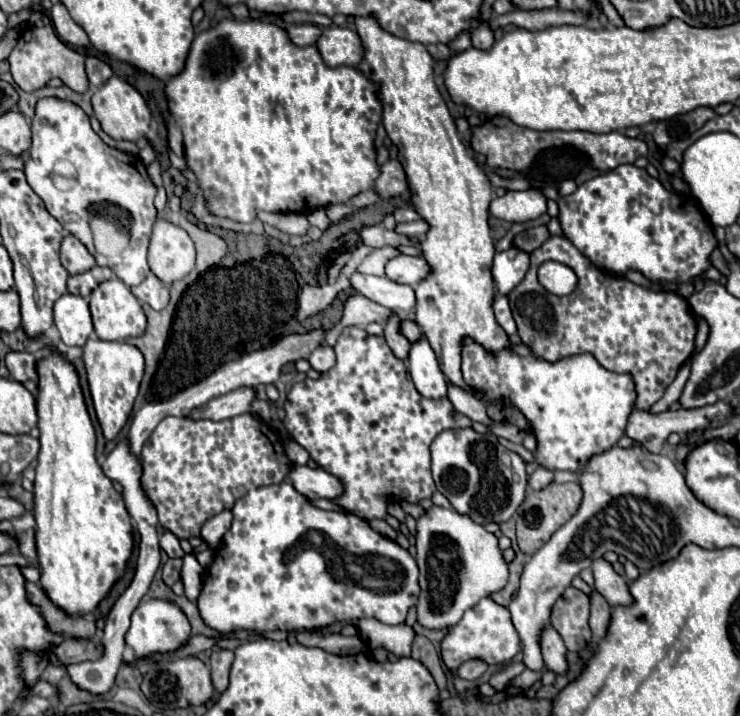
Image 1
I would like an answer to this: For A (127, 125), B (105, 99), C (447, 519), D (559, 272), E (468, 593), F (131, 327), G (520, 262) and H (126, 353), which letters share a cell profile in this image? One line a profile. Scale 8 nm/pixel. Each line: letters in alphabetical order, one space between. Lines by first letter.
A B
C E
D
F
G
H

